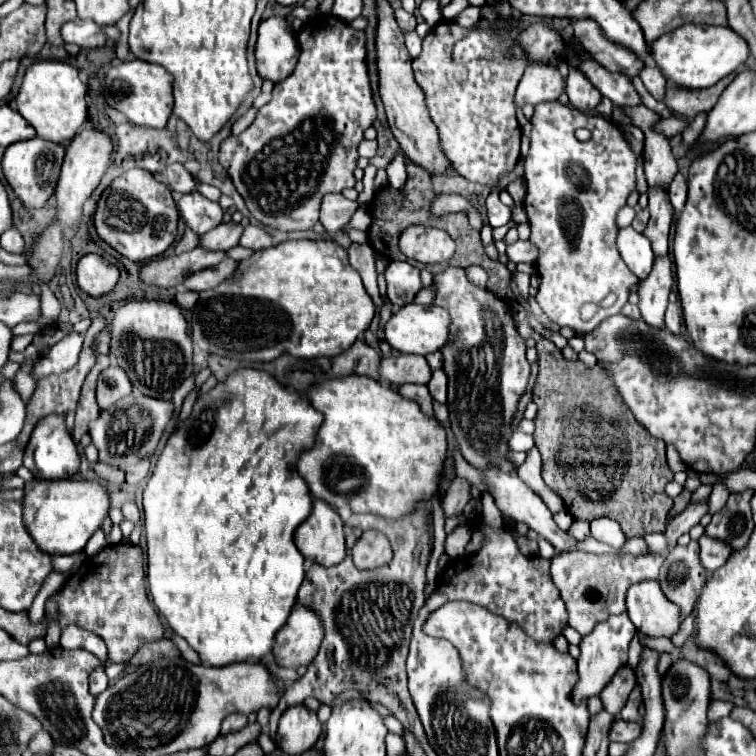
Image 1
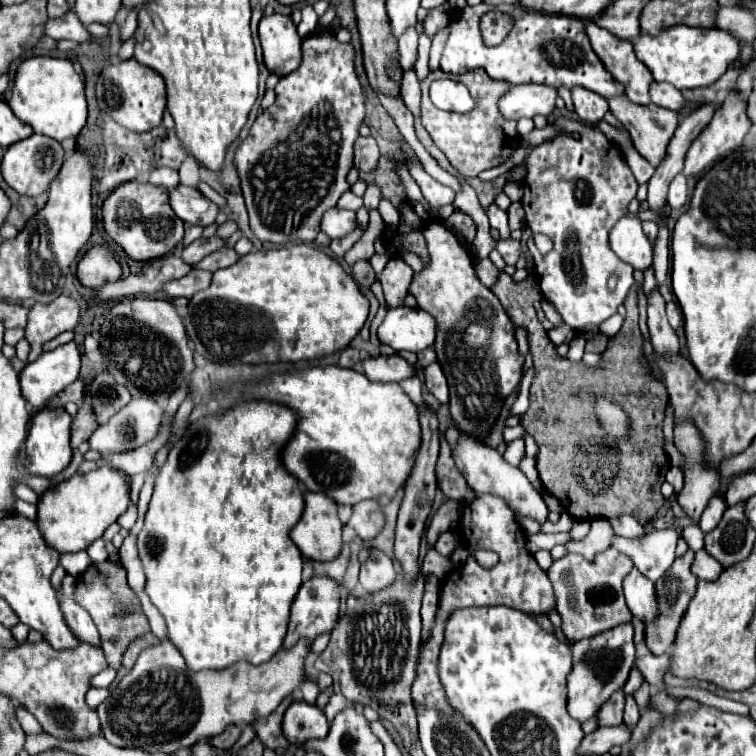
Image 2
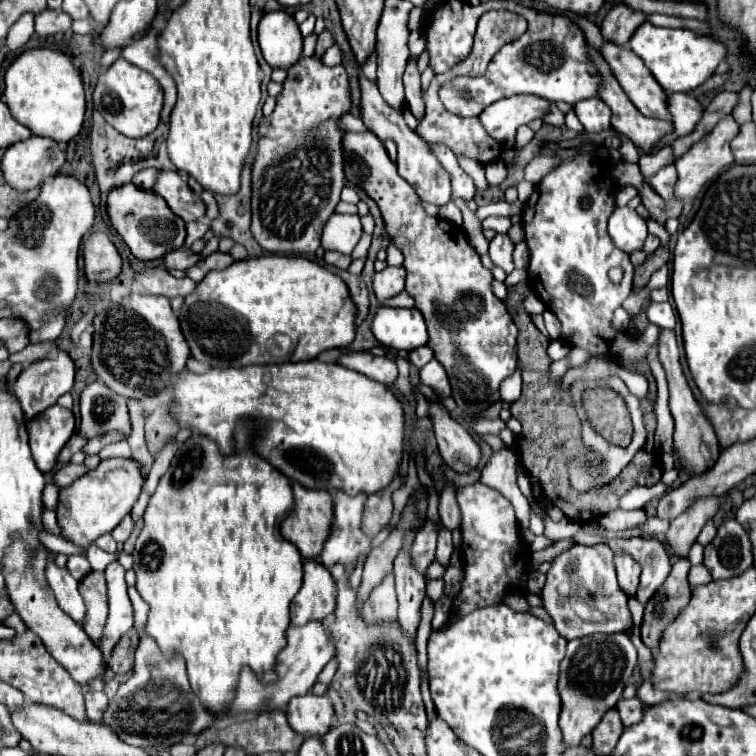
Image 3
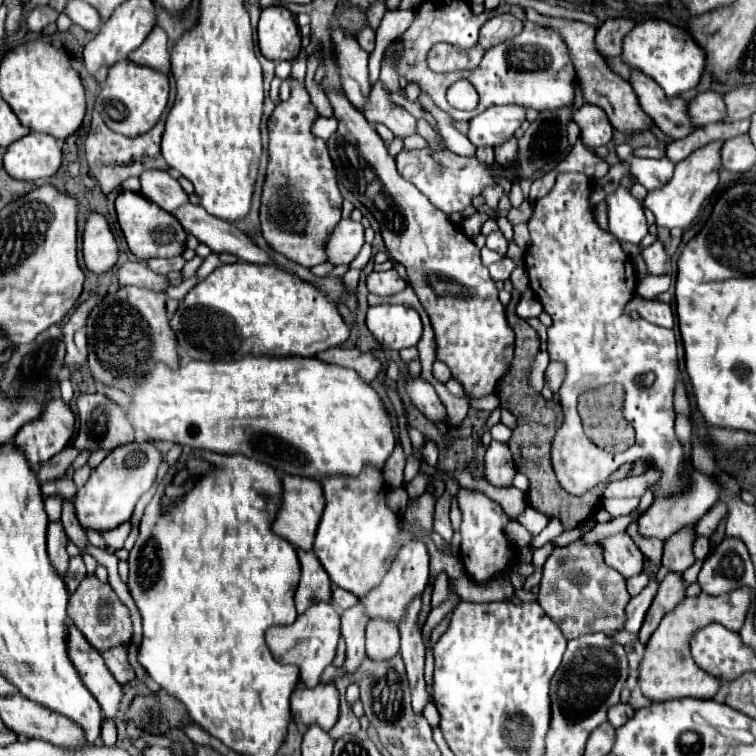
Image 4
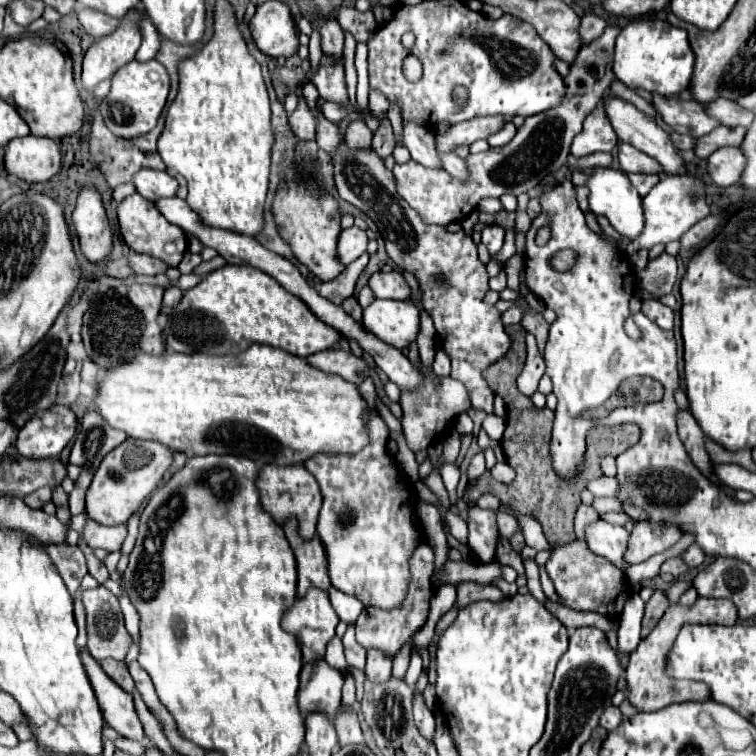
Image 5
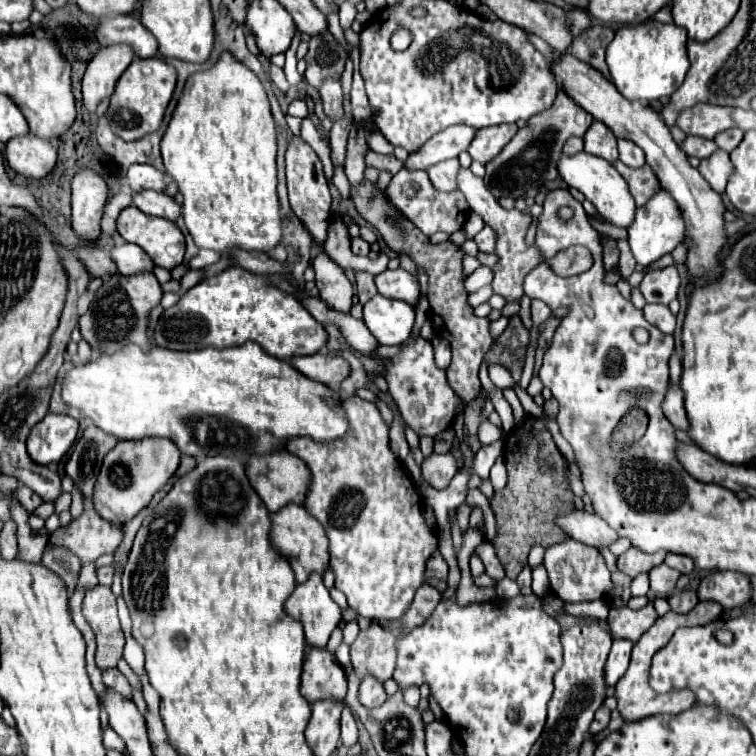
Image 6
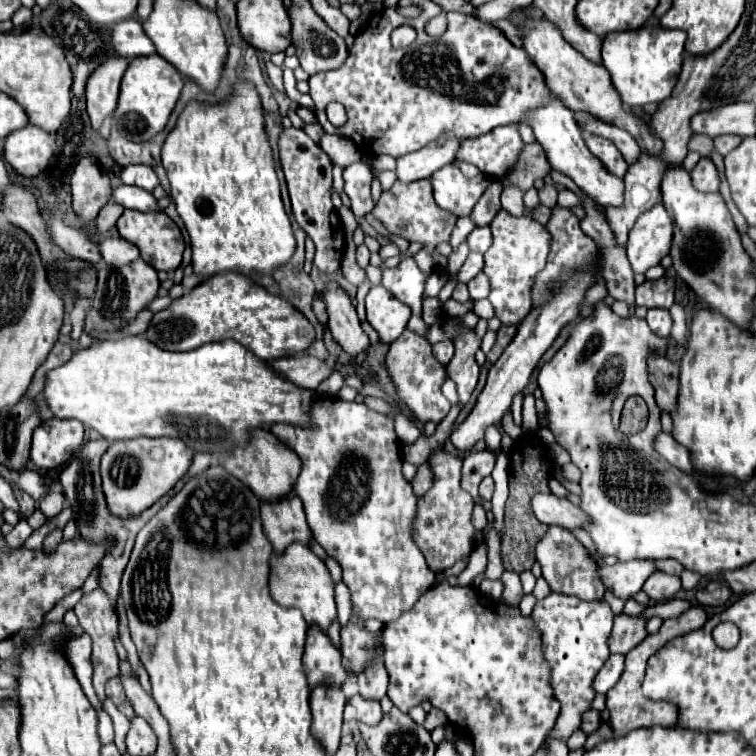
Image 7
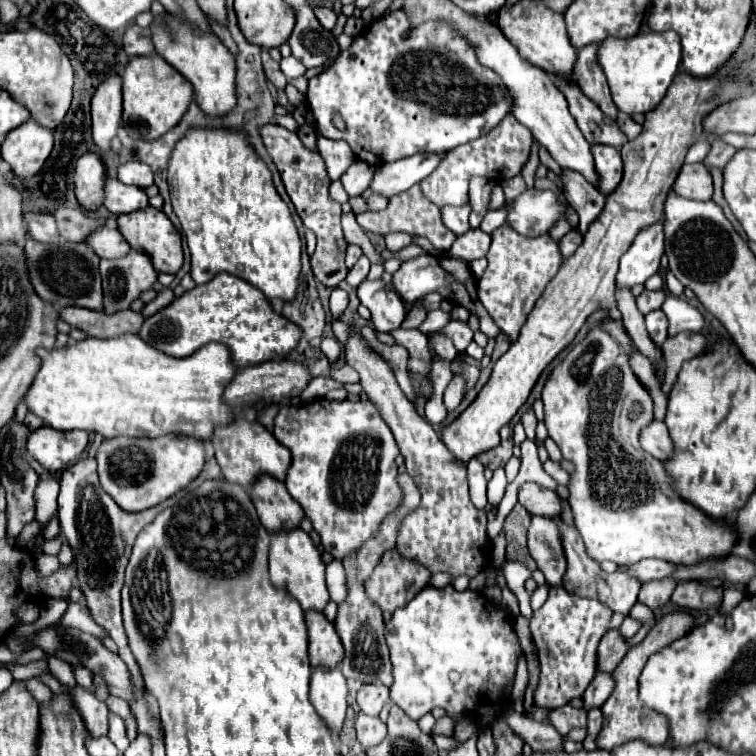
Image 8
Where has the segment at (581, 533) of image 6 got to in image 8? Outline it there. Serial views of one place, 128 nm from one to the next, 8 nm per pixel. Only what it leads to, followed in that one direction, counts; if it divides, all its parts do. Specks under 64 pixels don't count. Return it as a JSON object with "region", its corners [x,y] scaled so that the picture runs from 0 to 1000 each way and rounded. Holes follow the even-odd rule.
{"region":[[[696,638],[688,643],[685,664],[701,680],[714,680],[717,685],[733,685],[733,680],[743,680],[741,656],[725,646],[717,646],[714,640],[706,640],[706,638]]]}

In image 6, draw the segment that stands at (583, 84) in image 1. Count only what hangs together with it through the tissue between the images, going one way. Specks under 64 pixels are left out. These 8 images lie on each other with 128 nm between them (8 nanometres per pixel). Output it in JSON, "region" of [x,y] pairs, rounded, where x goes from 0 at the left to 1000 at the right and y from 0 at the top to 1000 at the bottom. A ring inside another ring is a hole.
{"region":[[[786,159],[778,177],[772,177],[772,201],[783,206],[794,206],[804,214],[812,214],[817,209],[815,180],[796,161]]]}

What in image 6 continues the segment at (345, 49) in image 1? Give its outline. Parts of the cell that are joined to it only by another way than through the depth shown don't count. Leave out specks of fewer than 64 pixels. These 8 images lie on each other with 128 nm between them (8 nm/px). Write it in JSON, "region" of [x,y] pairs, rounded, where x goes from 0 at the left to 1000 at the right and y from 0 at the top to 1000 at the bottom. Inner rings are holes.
{"region":[[[423,333],[413,344],[413,354],[418,360],[418,378],[423,384],[423,394],[447,413],[463,413],[468,384],[455,357],[431,333]]]}

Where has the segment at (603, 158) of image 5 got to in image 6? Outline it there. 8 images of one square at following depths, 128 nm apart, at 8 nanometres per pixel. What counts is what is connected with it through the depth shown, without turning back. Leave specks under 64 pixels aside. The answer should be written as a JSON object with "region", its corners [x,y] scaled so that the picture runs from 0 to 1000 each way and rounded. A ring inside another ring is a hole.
{"region":[[[820,212],[810,214],[812,222],[823,230],[823,235],[831,241],[833,254],[841,265],[841,270],[852,270],[862,257],[868,257],[873,251],[873,241],[868,235],[868,230],[862,228],[860,220],[849,220],[849,222],[831,222],[825,220]]]}

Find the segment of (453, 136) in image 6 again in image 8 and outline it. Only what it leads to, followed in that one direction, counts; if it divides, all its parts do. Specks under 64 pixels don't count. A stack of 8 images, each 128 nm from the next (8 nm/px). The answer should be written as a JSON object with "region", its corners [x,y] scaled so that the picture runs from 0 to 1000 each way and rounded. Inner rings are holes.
{"region":[[[548,204],[542,209],[503,220],[492,238],[492,251],[519,262],[526,254],[558,241],[582,217],[585,204]]]}

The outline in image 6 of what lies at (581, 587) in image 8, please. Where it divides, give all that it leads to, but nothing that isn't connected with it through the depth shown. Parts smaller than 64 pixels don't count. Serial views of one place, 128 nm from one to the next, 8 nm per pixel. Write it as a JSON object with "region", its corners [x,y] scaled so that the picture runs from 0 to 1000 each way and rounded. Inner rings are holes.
{"region":[[[833,722],[823,735],[817,735],[817,751],[825,754],[833,765],[839,765],[841,759],[847,759],[852,754],[862,754],[865,749],[876,746],[878,735],[881,735],[881,728],[854,733],[854,730],[844,728],[841,722]]]}

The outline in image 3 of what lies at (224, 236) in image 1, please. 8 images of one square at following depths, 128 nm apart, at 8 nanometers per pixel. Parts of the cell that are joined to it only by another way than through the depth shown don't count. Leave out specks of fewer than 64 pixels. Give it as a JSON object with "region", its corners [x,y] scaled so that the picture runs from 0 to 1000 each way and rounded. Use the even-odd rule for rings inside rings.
{"region":[[[235,328],[235,331],[228,331],[225,336],[220,336],[220,341],[217,341],[214,349],[217,349],[220,354],[246,357],[246,354],[257,352],[262,344],[265,344],[265,336],[257,336],[257,333],[249,331],[249,328]]]}

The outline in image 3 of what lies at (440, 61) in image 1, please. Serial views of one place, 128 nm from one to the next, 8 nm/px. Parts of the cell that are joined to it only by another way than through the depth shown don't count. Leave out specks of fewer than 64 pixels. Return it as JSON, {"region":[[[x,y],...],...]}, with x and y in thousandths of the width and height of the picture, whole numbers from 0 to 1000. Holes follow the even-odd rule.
{"region":[[[616,77],[616,82],[611,82],[606,90],[601,90],[601,93],[595,93],[595,95],[590,95],[590,98],[579,98],[579,101],[574,101],[571,103],[571,108],[569,108],[569,114],[566,114],[566,119],[561,122],[561,138],[563,138],[563,151],[561,151],[561,159],[558,159],[558,164],[553,167],[553,177],[561,183],[561,185],[566,185],[566,188],[585,188],[585,190],[590,190],[601,204],[603,204],[603,209],[622,209],[622,212],[630,212],[630,214],[635,214],[635,217],[648,217],[648,214],[653,214],[653,212],[659,212],[661,209],[661,204],[664,204],[664,190],[661,188],[653,188],[653,183],[648,183],[646,177],[643,177],[643,172],[638,172],[638,161],[632,159],[632,156],[611,156],[611,153],[601,153],[601,151],[595,151],[593,146],[587,146],[587,140],[585,140],[585,135],[579,132],[579,116],[587,111],[587,108],[593,108],[593,106],[598,106],[601,101],[638,101],[640,95],[643,95],[643,85],[646,85],[646,77]]]}

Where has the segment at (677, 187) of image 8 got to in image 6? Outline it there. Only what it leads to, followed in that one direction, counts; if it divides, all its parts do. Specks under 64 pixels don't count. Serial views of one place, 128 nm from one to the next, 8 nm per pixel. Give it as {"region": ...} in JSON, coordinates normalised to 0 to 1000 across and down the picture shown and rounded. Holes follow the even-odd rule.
{"region":[[[947,198],[939,209],[931,209],[923,220],[923,228],[934,235],[934,241],[950,254],[955,257],[960,249],[960,241],[966,235],[966,230],[971,228],[971,220],[966,214],[966,204],[958,198]]]}

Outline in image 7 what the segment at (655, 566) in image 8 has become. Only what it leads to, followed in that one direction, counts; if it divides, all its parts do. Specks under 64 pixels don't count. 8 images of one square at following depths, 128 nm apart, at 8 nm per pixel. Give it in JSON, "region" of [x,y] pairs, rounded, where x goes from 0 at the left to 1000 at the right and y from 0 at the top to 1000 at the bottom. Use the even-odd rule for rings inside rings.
{"region":[[[892,738],[870,741],[870,743],[868,743],[868,751],[876,754],[876,757],[884,757],[884,759],[894,759],[894,762],[899,762],[902,754],[905,754],[905,749],[902,749],[897,741],[892,741]]]}

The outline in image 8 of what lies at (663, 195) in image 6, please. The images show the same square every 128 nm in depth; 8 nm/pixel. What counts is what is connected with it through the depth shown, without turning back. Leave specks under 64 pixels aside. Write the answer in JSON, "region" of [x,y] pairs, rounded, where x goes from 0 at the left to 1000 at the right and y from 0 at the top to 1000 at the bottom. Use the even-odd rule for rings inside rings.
{"region":[[[878,291],[849,302],[844,312],[839,315],[836,325],[831,328],[831,333],[820,341],[820,357],[815,362],[817,378],[836,381],[841,376],[852,376],[862,362],[870,360],[873,341],[878,333],[876,331],[876,323],[878,323],[876,294]]]}

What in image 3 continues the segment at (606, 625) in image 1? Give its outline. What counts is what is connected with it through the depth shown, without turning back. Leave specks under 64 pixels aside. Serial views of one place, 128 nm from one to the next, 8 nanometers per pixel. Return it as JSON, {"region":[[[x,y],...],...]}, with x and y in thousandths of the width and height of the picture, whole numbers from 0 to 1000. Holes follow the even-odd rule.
{"region":[[[828,836],[780,839],[751,849],[749,870],[743,873],[738,913],[743,921],[741,966],[751,987],[765,987],[767,979],[786,966],[799,942],[812,937],[823,923],[823,913],[841,881],[841,857]]]}

